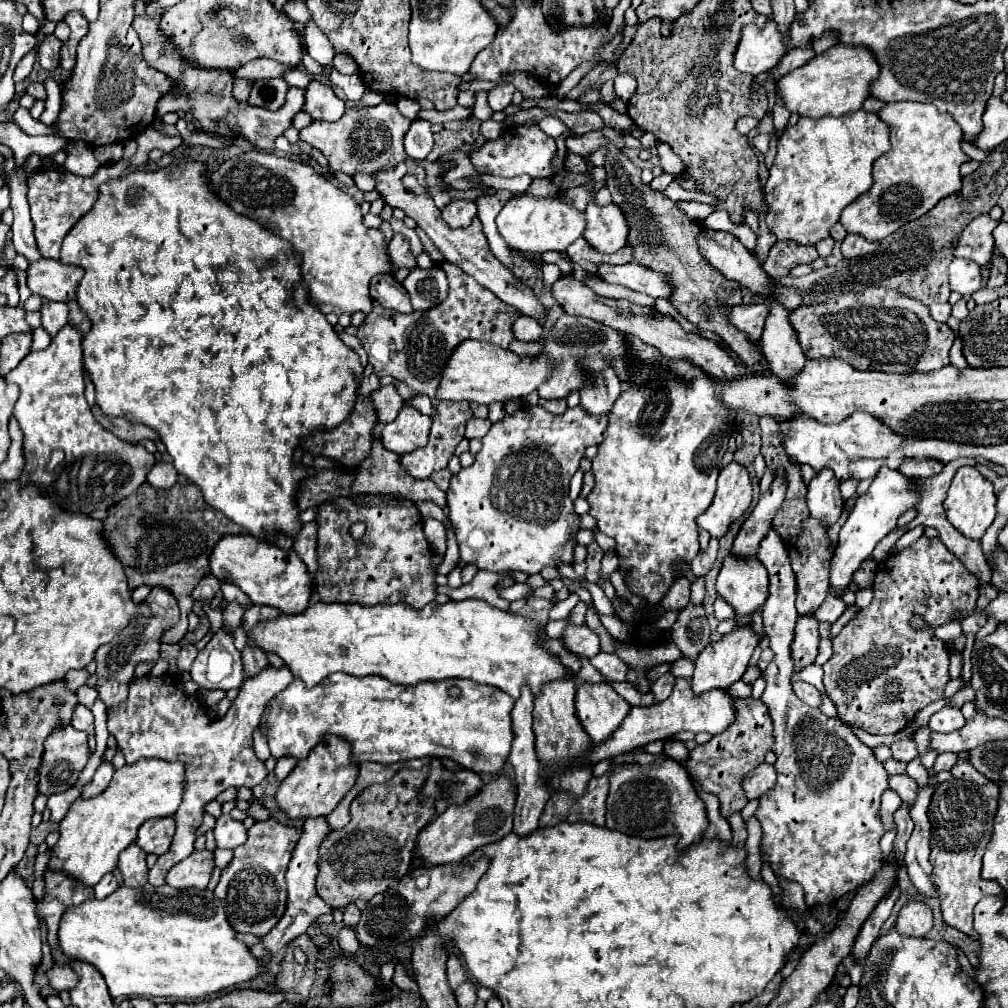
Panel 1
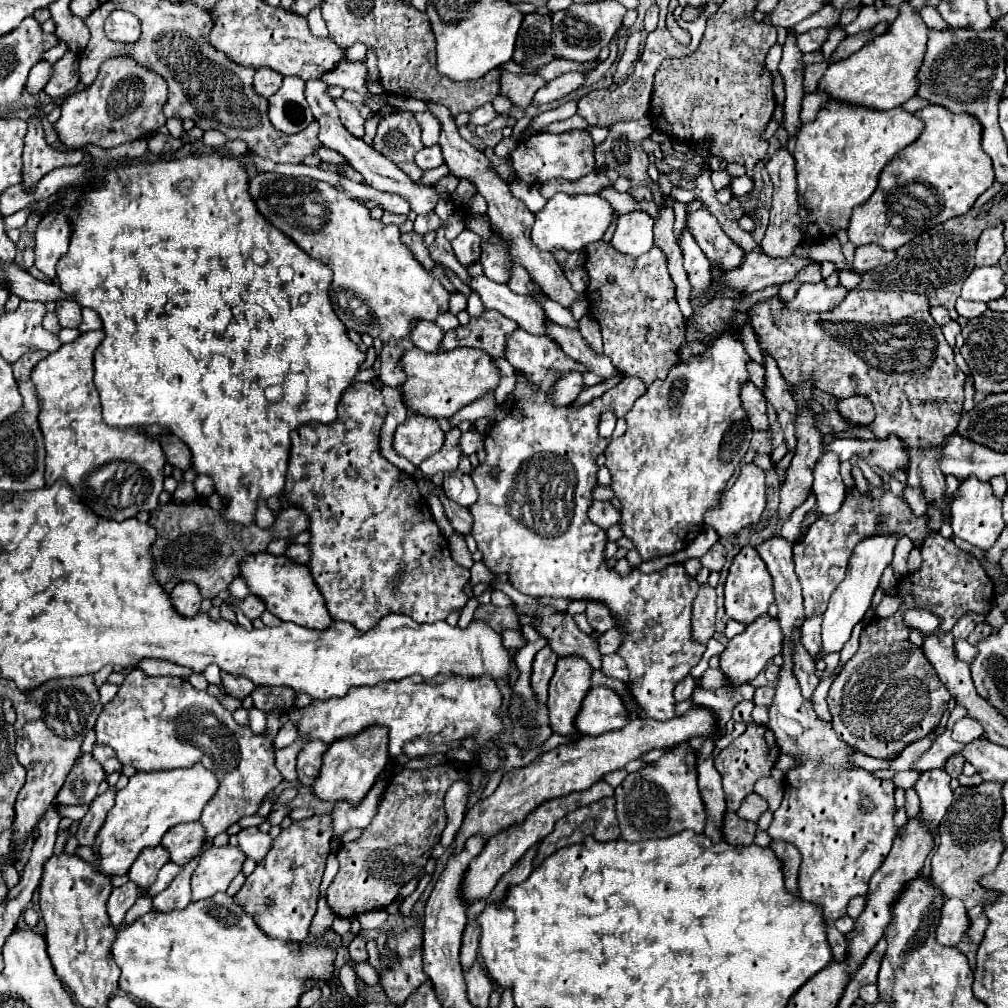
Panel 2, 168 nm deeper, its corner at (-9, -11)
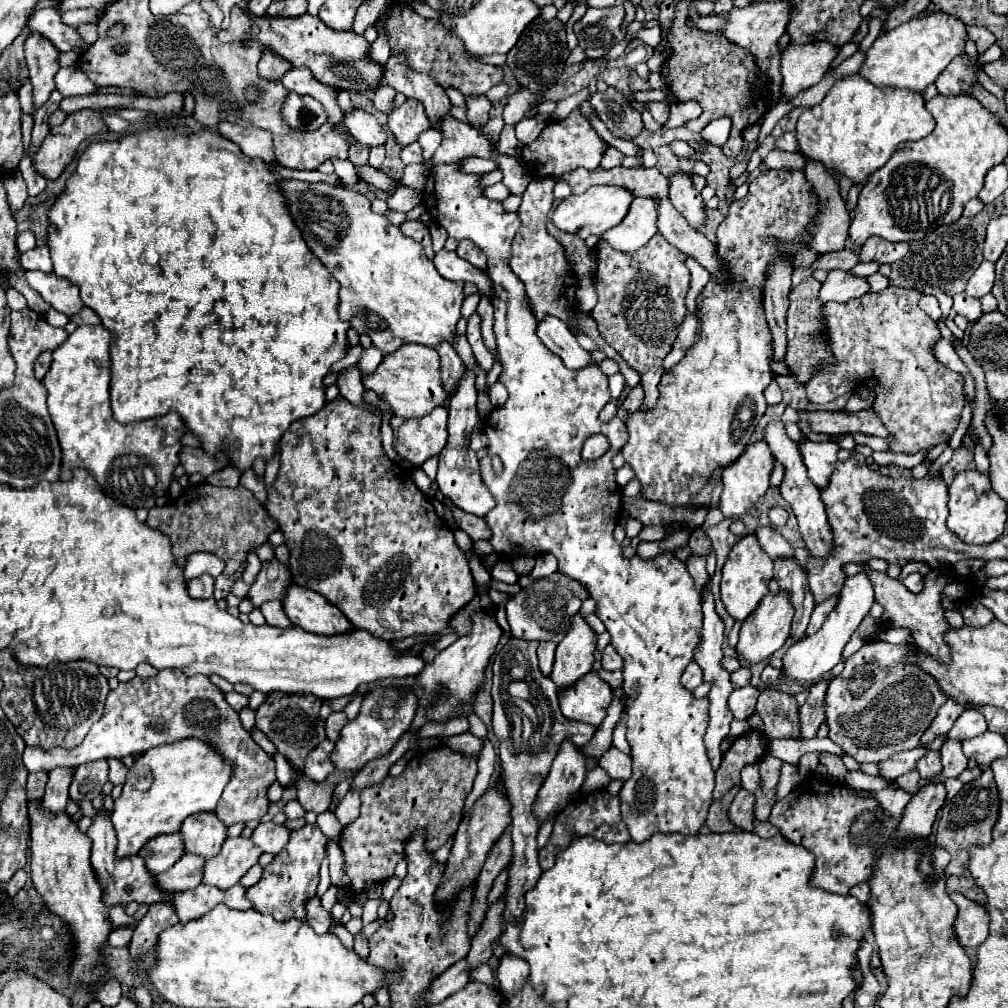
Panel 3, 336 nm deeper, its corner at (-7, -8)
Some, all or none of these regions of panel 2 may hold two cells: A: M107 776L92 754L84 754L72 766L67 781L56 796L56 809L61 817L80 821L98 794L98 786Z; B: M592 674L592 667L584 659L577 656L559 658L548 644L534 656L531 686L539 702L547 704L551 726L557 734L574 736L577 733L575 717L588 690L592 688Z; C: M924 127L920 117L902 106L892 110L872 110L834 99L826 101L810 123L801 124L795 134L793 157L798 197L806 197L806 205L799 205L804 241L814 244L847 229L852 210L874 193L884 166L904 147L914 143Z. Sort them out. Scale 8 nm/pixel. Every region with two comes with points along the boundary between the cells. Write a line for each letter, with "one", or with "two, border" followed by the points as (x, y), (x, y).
A: two, border (56, 804), (84, 803), (89, 806)
B: two, border (558, 657), (555, 662), (554, 672), (548, 683), (547, 703)
C: one

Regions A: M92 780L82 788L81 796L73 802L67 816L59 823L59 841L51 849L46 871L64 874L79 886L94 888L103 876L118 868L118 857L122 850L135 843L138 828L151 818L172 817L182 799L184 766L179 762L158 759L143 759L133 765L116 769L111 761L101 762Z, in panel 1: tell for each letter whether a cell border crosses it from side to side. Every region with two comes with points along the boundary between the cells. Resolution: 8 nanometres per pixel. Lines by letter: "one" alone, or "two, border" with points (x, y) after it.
A: two, border (116, 769), (108, 784), (100, 792), (91, 796), (81, 795)

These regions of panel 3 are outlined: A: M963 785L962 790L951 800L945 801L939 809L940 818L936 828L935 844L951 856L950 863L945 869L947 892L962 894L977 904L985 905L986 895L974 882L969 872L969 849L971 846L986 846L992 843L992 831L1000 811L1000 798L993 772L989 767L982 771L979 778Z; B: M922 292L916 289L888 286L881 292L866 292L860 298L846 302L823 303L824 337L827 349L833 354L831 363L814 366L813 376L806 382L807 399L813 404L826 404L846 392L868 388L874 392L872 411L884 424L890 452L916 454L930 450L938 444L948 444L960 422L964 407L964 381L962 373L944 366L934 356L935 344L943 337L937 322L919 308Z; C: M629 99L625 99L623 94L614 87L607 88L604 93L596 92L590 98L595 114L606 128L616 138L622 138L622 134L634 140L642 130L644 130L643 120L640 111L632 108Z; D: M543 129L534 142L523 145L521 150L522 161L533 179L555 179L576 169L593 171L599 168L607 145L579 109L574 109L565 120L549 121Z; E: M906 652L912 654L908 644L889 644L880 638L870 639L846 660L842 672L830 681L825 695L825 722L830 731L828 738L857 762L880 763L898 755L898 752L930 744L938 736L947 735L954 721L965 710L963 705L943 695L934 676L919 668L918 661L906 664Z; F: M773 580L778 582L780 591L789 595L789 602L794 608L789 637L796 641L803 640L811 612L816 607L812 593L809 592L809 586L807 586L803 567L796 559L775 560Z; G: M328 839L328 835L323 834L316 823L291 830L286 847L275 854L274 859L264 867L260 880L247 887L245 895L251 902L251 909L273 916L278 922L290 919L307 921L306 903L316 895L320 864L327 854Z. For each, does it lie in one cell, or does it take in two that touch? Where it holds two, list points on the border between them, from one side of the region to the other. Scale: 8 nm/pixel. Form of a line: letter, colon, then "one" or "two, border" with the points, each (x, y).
A: one
B: one
C: one
D: one
E: two, border (946, 698), (935, 713), (932, 721), (921, 734), (918, 741), (919, 744)
F: one
G: one

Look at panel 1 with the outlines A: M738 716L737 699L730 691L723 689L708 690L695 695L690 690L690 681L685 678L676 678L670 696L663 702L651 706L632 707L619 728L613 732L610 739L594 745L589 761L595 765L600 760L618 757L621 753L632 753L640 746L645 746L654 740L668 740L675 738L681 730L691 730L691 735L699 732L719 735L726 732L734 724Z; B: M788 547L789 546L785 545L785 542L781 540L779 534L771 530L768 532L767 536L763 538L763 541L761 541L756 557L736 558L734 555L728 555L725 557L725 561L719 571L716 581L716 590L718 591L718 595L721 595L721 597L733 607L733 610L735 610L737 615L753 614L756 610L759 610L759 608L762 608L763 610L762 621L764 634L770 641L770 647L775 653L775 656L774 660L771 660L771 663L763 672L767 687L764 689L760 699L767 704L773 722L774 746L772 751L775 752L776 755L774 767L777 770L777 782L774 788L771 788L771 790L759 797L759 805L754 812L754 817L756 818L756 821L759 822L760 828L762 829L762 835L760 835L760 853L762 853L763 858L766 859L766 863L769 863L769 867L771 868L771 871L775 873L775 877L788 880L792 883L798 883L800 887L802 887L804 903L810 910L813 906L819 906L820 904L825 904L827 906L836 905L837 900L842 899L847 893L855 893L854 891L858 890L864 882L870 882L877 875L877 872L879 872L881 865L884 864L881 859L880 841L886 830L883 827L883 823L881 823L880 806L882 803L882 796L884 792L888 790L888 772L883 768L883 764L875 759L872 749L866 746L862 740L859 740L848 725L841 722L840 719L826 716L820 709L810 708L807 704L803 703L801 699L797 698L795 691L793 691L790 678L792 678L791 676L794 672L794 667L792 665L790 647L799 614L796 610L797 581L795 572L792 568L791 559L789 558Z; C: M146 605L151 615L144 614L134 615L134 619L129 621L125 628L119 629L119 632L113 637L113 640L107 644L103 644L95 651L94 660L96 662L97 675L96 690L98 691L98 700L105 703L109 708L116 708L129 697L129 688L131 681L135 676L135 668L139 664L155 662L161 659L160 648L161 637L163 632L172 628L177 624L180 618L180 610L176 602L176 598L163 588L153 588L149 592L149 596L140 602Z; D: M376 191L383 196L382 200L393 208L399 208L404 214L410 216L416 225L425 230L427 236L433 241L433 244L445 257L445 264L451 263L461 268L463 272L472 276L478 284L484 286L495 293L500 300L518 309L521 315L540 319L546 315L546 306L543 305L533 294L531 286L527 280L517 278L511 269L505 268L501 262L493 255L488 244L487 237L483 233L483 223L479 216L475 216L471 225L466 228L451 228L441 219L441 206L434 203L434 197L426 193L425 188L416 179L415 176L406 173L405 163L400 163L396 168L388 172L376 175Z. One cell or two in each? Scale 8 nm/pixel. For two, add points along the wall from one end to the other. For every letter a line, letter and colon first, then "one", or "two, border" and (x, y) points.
A: one
B: two, border (756, 556), (766, 570), (768, 578), (768, 595), (762, 607)
C: one
D: two, border (406, 173), (400, 181), (403, 187), (414, 195), (425, 193)

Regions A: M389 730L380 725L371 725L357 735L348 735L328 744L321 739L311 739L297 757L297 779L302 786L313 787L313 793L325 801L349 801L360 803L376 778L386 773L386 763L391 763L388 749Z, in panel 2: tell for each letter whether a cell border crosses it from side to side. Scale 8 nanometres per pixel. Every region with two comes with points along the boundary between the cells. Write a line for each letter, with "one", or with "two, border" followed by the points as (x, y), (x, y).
A: two, border (330, 744), (322, 755), (319, 773), (311, 785)

